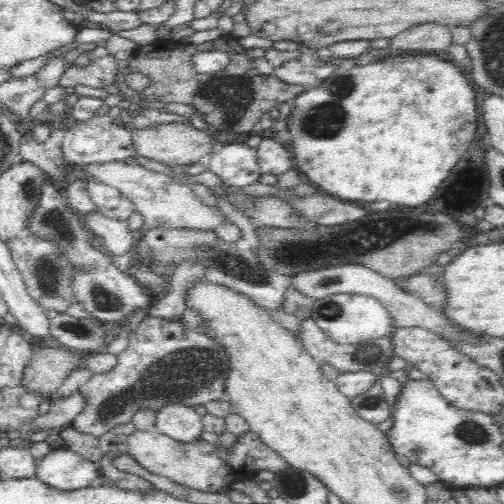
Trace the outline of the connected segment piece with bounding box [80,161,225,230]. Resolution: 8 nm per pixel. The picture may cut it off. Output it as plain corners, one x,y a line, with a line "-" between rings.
125,161
100,162
98,164
83,165
80,168
84,180
90,179
114,187
124,194
144,217
144,229
154,226
171,226
172,228
208,228
218,227
225,219
218,207
210,209
200,204
192,192
192,186
184,185
166,174
151,171
136,162
127,164

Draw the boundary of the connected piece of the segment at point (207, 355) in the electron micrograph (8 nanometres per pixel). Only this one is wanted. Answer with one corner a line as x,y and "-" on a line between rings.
148,314
131,332
126,349
117,357
117,365
112,370
93,374
79,388
78,392
82,393
86,399
86,408
71,424
76,431
100,437
110,430
115,430
116,426
131,423
132,418
140,410
158,412
170,404
182,404
194,409
199,405
205,406
208,402
229,401
225,386
230,368
229,354
215,340
207,324
185,328
181,318
151,317

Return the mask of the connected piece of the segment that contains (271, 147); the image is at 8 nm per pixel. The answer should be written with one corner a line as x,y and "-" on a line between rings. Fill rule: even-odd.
265,134
255,149
260,174
279,175
294,169
290,148
275,140
274,136

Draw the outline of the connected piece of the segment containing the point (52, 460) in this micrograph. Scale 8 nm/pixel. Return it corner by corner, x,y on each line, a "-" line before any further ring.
66,448
51,449
38,460
36,479
50,488
70,492
88,488
102,480
99,465

